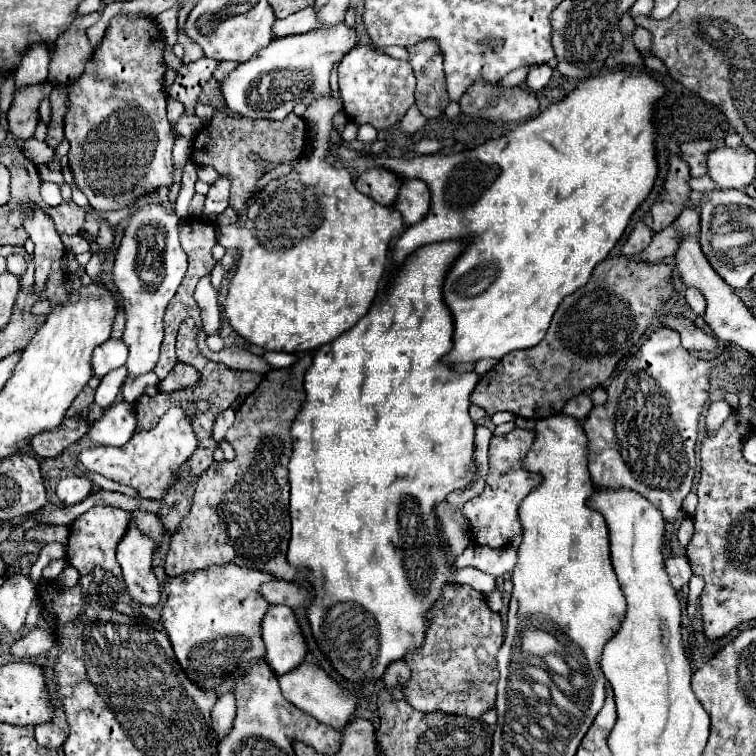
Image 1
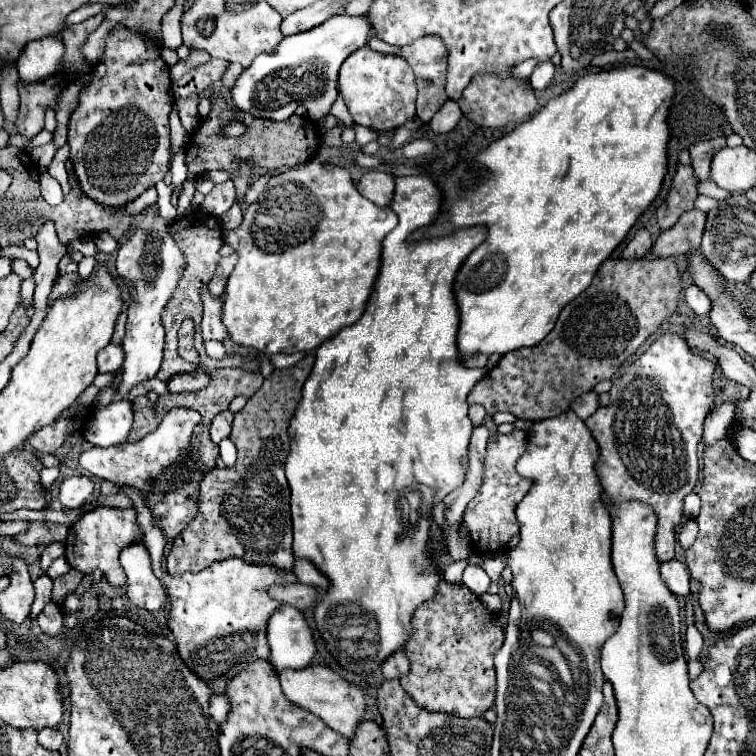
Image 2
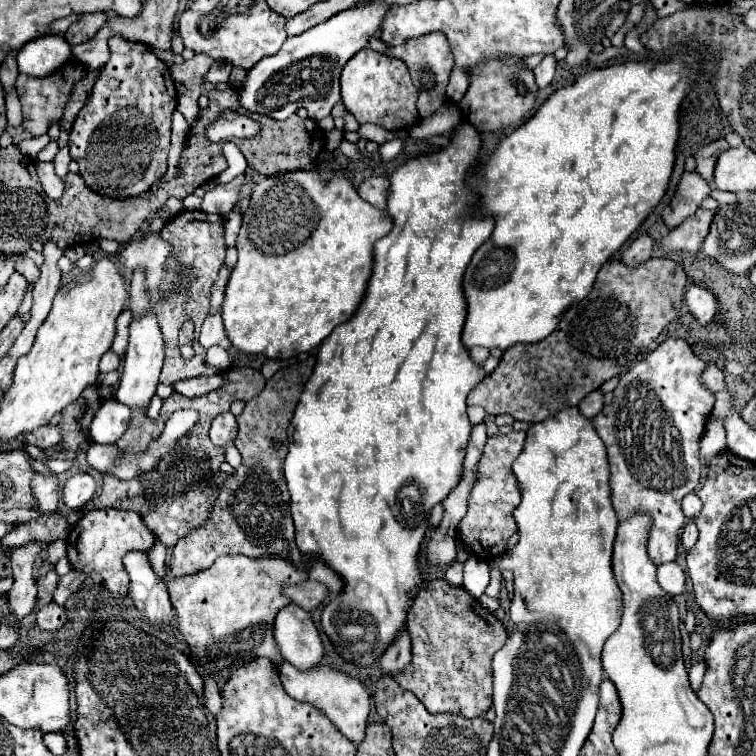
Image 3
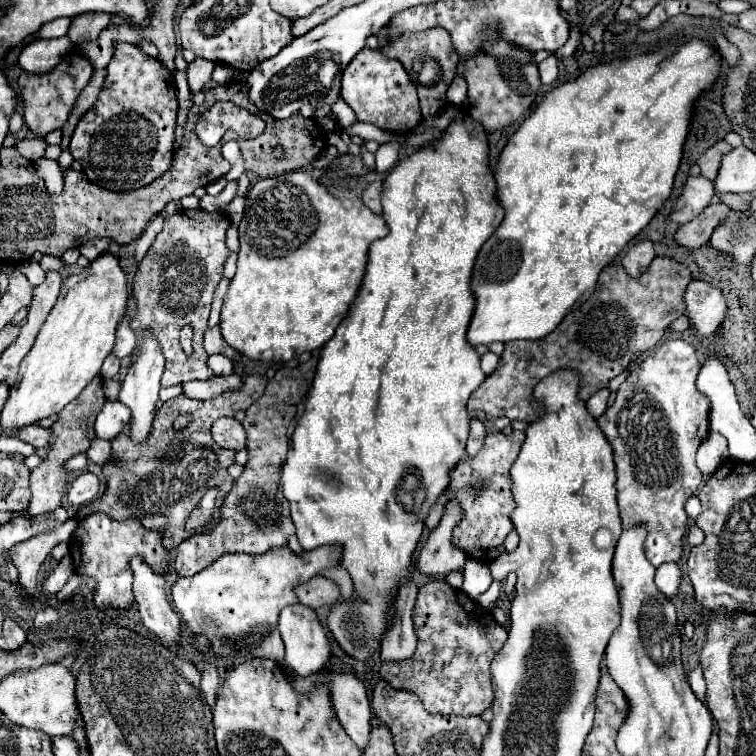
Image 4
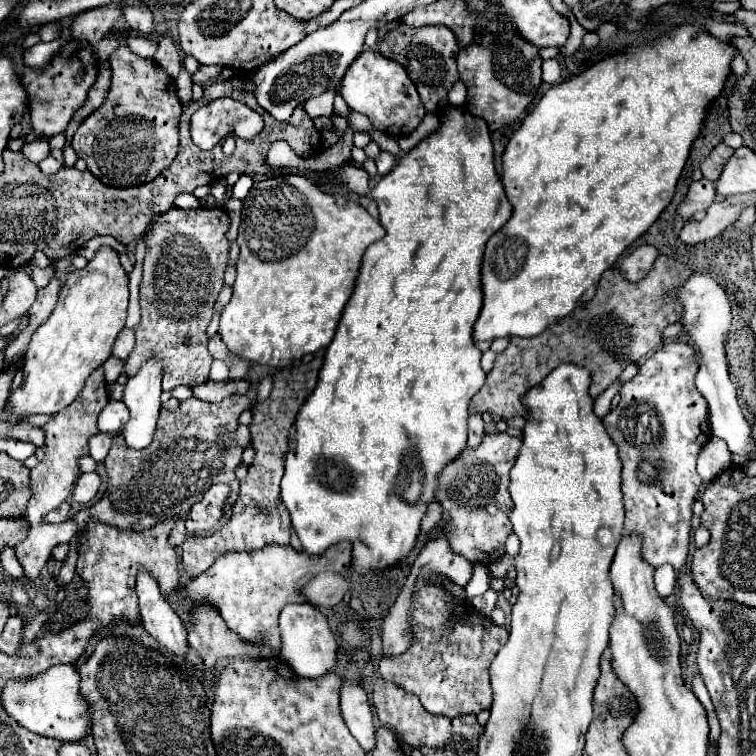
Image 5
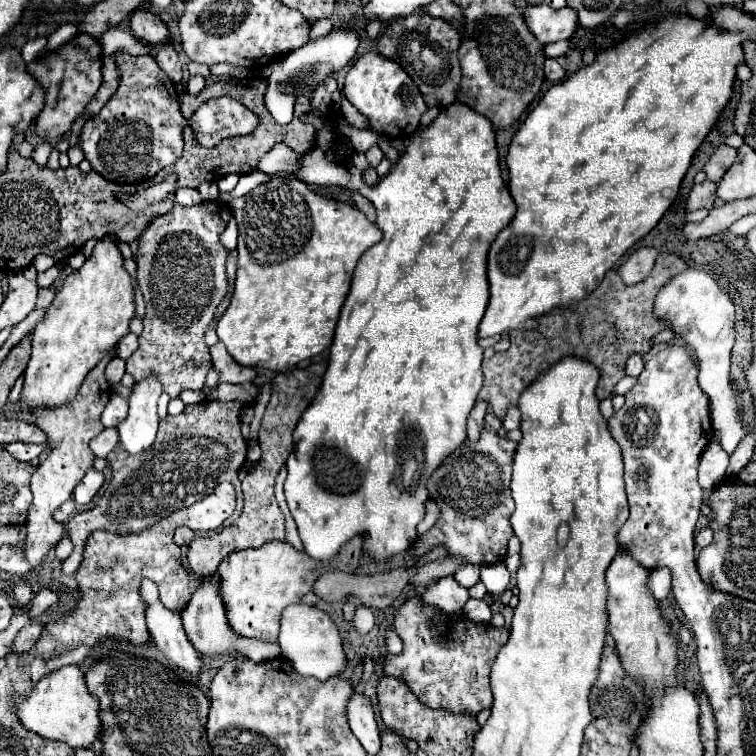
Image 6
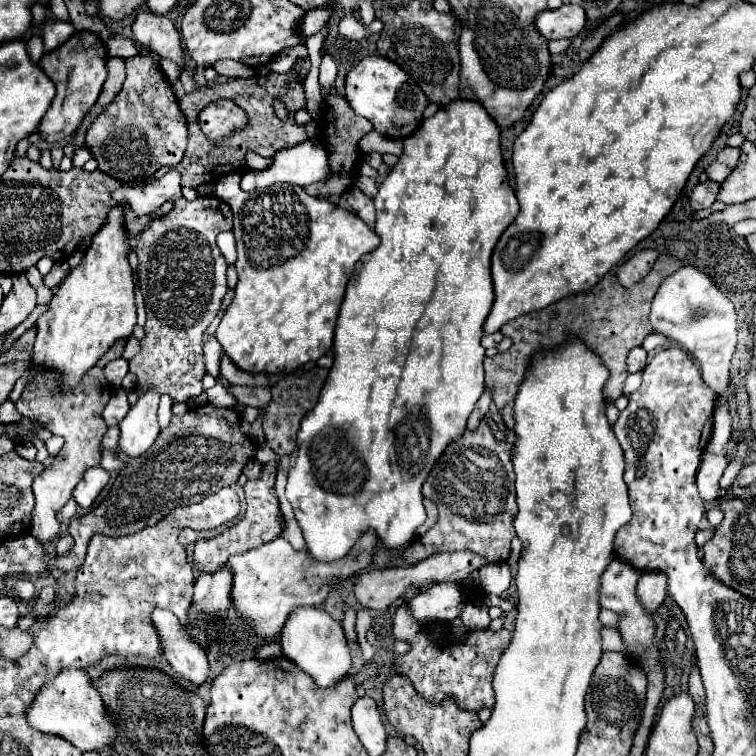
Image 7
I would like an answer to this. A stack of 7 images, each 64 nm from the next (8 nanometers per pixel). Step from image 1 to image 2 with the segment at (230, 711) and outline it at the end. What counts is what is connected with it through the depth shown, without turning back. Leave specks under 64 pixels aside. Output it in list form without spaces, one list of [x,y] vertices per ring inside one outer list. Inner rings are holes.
[[[212,694],[210,716],[216,720],[218,726],[224,724],[224,720],[228,718],[228,712],[230,712],[230,700],[228,700],[228,696],[224,696],[224,694]]]

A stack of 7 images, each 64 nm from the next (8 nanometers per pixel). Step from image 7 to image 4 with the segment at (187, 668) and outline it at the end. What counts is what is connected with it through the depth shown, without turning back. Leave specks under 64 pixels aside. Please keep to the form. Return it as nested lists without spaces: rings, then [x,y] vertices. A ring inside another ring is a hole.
[[[140,556],[132,558],[130,570],[134,574],[132,590],[142,624],[166,644],[174,644],[180,636],[180,616],[174,612],[168,600],[166,580],[152,572],[152,568]]]

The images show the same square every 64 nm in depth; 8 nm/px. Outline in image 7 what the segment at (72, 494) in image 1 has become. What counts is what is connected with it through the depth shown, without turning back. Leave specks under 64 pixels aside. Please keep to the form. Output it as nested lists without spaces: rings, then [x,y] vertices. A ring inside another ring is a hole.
[[[94,466],[90,470],[86,470],[84,478],[78,482],[78,486],[74,488],[74,500],[80,508],[90,508],[92,502],[96,500],[96,496],[100,494],[100,490],[108,484],[110,480],[110,474],[100,468],[100,466]]]

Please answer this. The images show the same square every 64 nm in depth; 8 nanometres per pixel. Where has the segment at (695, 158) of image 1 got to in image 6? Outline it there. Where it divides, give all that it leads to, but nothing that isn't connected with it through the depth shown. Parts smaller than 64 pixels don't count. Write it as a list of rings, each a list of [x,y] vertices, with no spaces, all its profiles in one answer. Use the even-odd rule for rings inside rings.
[[[722,144],[720,148],[716,148],[716,152],[710,156],[710,160],[704,164],[706,178],[712,180],[712,182],[718,182],[734,160],[736,160],[736,150]]]

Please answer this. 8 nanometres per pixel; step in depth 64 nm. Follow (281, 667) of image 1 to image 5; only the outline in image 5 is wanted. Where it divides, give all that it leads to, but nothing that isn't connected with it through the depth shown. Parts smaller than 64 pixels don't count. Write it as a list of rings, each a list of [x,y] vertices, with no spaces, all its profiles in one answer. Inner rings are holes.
[[[288,604],[280,612],[280,632],[282,632],[282,652],[280,656],[288,666],[302,678],[318,678],[330,672],[336,664],[336,636],[332,634],[326,618],[310,604]]]

